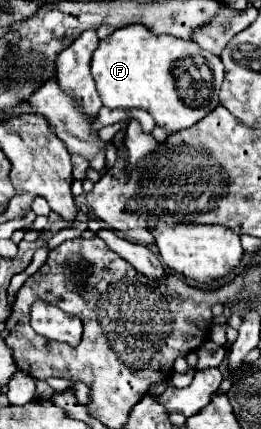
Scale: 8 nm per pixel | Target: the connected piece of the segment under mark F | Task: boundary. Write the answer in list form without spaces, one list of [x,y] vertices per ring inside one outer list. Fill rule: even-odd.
[[[128,25],[128,27],[116,29],[110,37],[106,37],[106,39],[100,41],[100,47],[96,49],[96,53],[94,53],[94,57],[92,57],[92,75],[94,75],[94,81],[96,81],[100,99],[102,99],[102,103],[104,103],[108,109],[144,109],[144,111],[148,111],[148,113],[154,117],[154,121],[156,121],[158,127],[162,127],[162,129],[166,129],[166,131],[182,131],[182,129],[192,127],[194,123],[198,123],[202,117],[206,117],[210,111],[216,109],[220,85],[222,85],[222,79],[224,79],[224,65],[222,65],[220,57],[216,57],[216,55],[212,55],[212,53],[200,49],[200,45],[196,45],[192,39],[180,41],[180,39],[176,39],[176,37],[172,37],[172,35],[160,35],[160,37],[156,37],[156,35],[152,35],[144,25]]]

